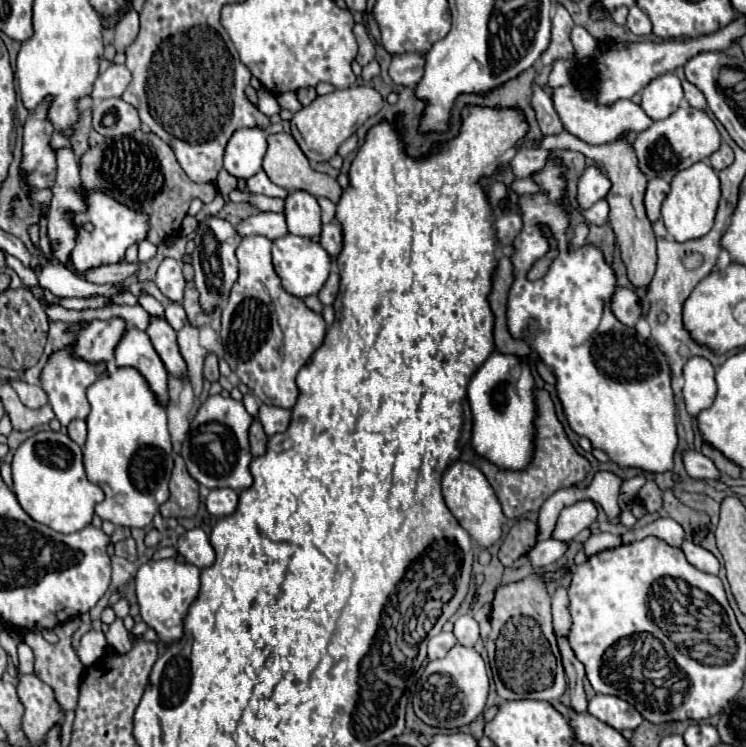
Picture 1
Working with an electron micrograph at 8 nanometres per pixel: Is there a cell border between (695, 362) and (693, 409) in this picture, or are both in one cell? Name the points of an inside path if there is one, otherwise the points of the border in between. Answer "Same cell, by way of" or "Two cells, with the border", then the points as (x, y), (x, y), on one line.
Same cell, by way of (703, 392)

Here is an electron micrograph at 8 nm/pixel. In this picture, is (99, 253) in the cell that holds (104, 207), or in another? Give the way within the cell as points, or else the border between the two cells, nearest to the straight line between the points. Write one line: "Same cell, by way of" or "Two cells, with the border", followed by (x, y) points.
Same cell, by way of (121, 238)

